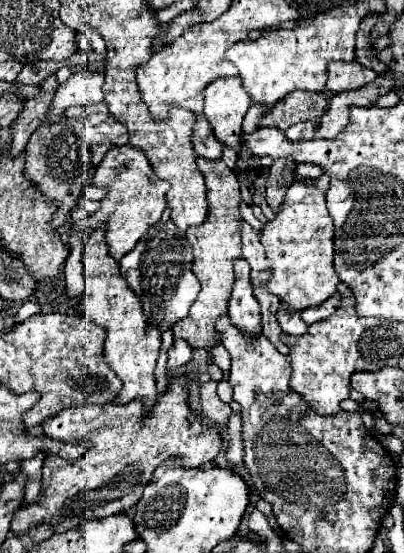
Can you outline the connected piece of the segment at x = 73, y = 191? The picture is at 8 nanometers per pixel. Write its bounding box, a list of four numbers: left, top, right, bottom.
[25,102,129,228]

